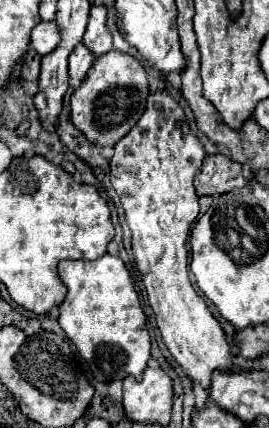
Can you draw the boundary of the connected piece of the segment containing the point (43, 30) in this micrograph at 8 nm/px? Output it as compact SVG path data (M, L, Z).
M40 22L34 30L32 30L32 40L30 46L40 54L48 54L52 52L52 48L56 48L60 44L60 28L56 22Z

